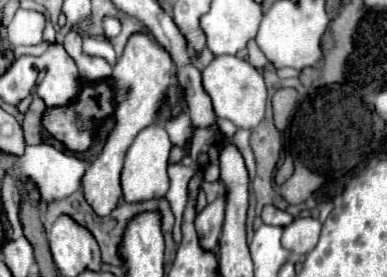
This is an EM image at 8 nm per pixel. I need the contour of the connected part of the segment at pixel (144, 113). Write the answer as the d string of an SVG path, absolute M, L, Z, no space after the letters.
M136 33L128 39L126 49L118 63L114 65L114 71L110 75L110 83L114 89L114 129L110 131L102 153L96 157L94 163L86 169L86 175L82 179L84 197L96 211L96 215L104 217L110 215L110 211L118 205L122 197L122 185L120 185L120 173L124 165L126 151L130 149L134 137L154 125L160 117L162 103L166 99L166 93L170 89L170 83L174 81L174 63L168 51L164 51L156 39L150 33Z

